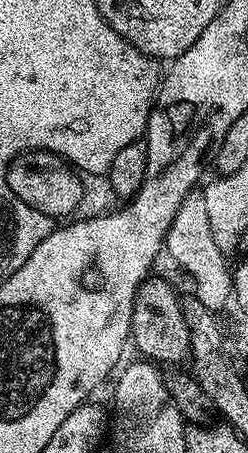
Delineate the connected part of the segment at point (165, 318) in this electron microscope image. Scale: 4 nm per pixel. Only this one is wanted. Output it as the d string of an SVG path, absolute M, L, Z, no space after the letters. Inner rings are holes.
M151 276L142 282L138 295L134 298L132 323L130 331L132 341L138 344L143 358L153 359L155 362L182 361L191 356L192 325L186 322L186 313L178 302L178 293L162 277Z

